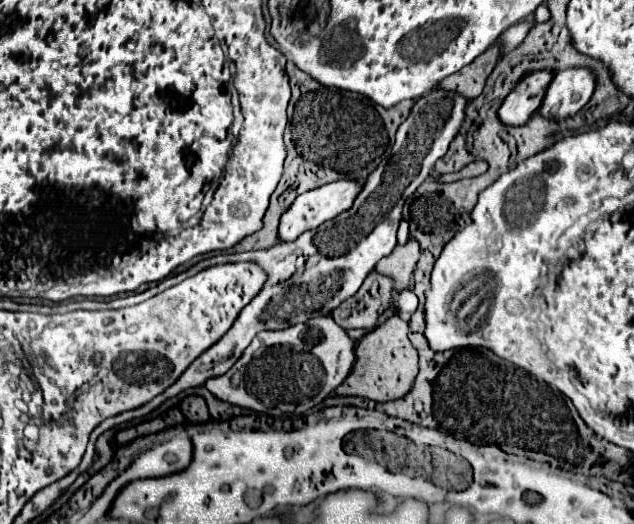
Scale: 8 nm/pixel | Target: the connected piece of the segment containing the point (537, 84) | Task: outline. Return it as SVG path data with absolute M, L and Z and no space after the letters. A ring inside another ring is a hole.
M534 72L528 74L516 88L506 96L498 110L498 118L506 126L522 126L528 122L528 118L538 110L542 104L542 96L546 92L546 86L552 80L552 72Z

